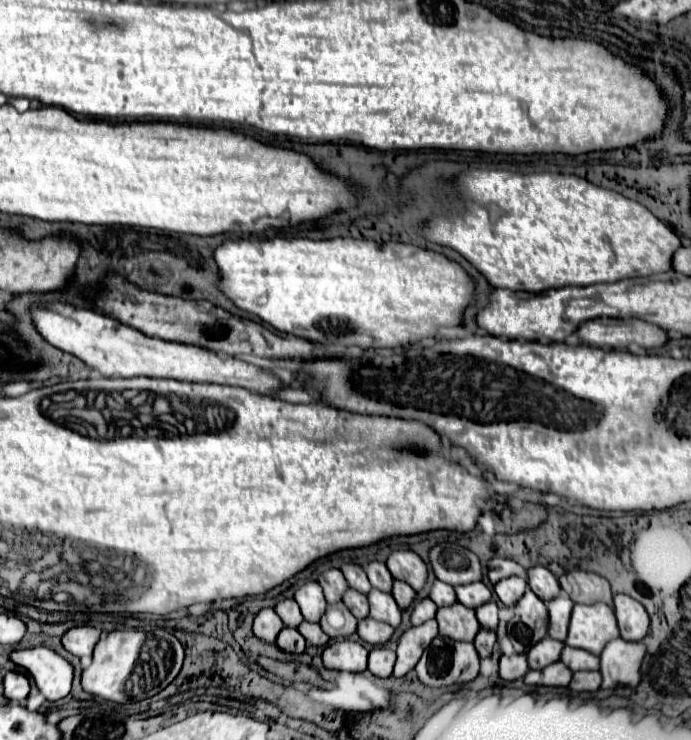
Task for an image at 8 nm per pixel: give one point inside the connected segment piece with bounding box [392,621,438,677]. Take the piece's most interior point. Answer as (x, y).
(412, 644)

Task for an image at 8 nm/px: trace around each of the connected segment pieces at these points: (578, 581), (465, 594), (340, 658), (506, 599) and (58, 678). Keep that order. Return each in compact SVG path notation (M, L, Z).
M572 571L562 575L560 587L570 595L574 603L606 603L612 605L612 591L610 583L596 575L596 573L586 573L586 571Z
M470 583L470 585L462 585L462 587L456 587L456 595L458 595L458 601L470 609L478 609L480 605L488 603L492 599L492 593L490 589L484 585L484 583Z
M348 639L330 643L322 653L322 663L330 671L360 673L366 671L366 661L368 661L366 647Z
M510 577L510 579L502 579L494 587L494 591L496 591L496 595L500 597L500 601L506 607L514 607L518 603L518 599L524 595L526 587L528 587L526 579L522 579L522 577Z
M46 647L12 651L10 659L24 667L48 701L58 701L70 693L72 665Z

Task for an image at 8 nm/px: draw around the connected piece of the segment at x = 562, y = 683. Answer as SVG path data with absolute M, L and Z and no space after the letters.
M556 661L554 665L542 671L528 671L524 677L526 685L546 685L546 687L566 687L572 679L572 671L562 663Z

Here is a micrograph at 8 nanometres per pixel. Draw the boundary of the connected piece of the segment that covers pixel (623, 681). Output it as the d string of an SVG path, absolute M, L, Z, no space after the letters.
M614 639L610 641L602 655L600 655L600 673L604 677L602 687L612 689L618 685L626 687L636 687L640 683L640 667L642 659L646 655L646 645L624 641L624 639Z

